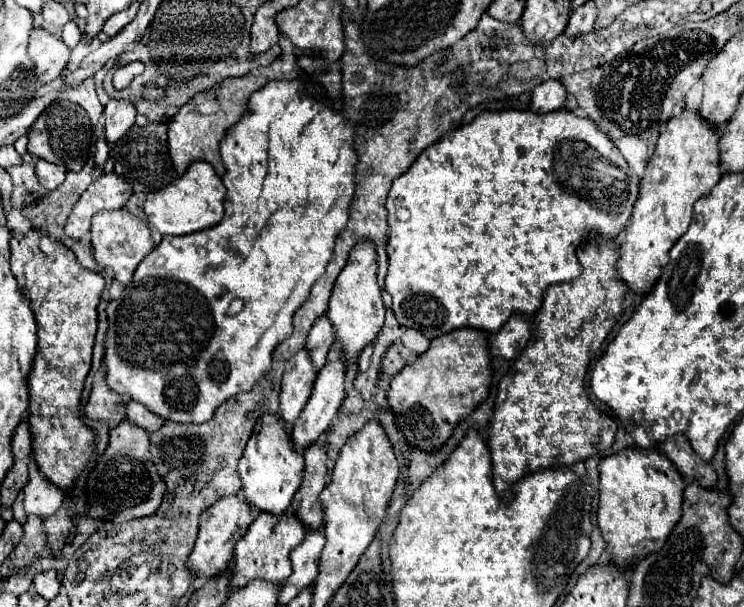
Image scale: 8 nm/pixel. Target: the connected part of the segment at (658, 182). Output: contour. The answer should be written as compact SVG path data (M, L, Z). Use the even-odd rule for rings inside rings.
M684 110L680 116L674 116L660 132L654 156L650 158L644 178L640 182L640 194L638 200L634 204L634 212L630 218L630 224L626 228L624 234L624 242L620 244L620 258L616 262L616 272L618 278L628 286L628 290L632 290L638 296L644 296L652 290L652 286L658 282L658 278L662 276L666 264L670 262L670 248L678 242L680 234L684 234L690 226L690 218L692 218L692 206L696 200L704 198L706 194L710 194L710 190L716 186L716 182L722 176L720 170L720 150L718 150L718 134L712 130L712 126L708 126L708 122L704 122L698 112L690 112Z

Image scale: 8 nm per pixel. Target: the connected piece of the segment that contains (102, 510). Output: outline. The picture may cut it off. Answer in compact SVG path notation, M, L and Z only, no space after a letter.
M124 420L110 430L110 444L106 452L98 458L88 480L90 516L122 524L134 518L156 514L166 492L166 484L152 464L148 446L150 440L146 430L142 430L140 426L132 426L130 420Z

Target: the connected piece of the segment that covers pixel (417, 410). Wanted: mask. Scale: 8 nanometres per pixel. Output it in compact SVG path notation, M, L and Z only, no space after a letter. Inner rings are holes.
M460 328L432 340L424 354L406 364L392 378L388 404L406 442L422 452L436 452L448 442L458 422L488 398L490 382L492 366L486 332Z

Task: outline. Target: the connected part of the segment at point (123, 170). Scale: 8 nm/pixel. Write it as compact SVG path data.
M148 122L146 126L132 126L126 136L120 138L114 146L114 154L110 150L110 156L114 156L114 172L122 176L134 192L154 192L164 186L168 186L174 178L174 166L168 154L168 126L158 122Z

